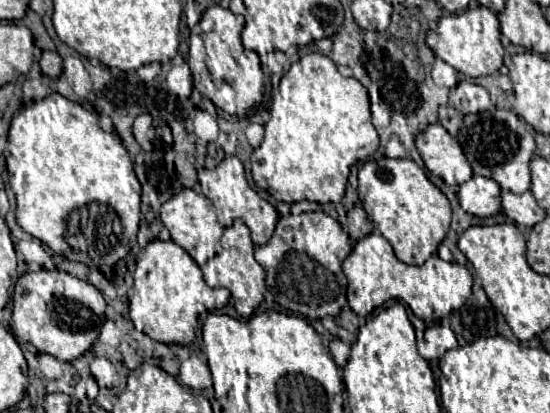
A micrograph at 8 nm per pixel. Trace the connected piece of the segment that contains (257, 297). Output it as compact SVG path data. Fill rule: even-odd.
M234 221L232 227L224 229L220 243L222 243L222 253L208 260L201 267L203 278L206 284L212 288L226 287L232 293L238 315L248 319L258 309L264 299L264 293L267 291L264 269L254 259L254 243L250 239L250 231L242 221Z

